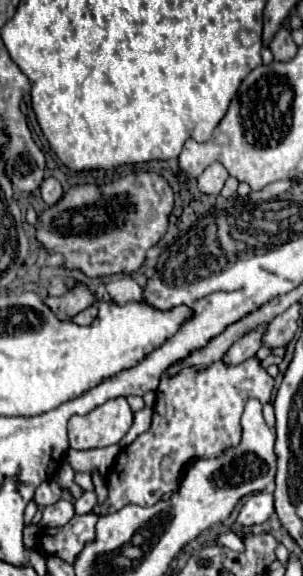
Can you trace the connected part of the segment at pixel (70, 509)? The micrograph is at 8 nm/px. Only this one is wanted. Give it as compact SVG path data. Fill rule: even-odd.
M58 500L52 506L44 508L44 516L40 520L40 526L44 528L58 528L68 524L68 520L72 520L74 516L74 504L68 500Z

